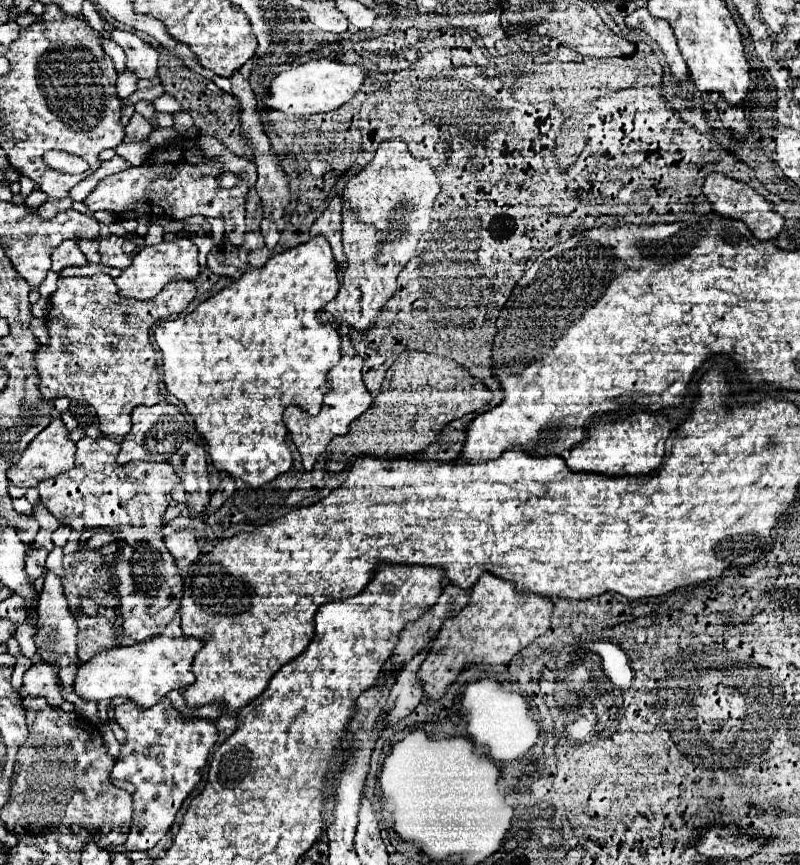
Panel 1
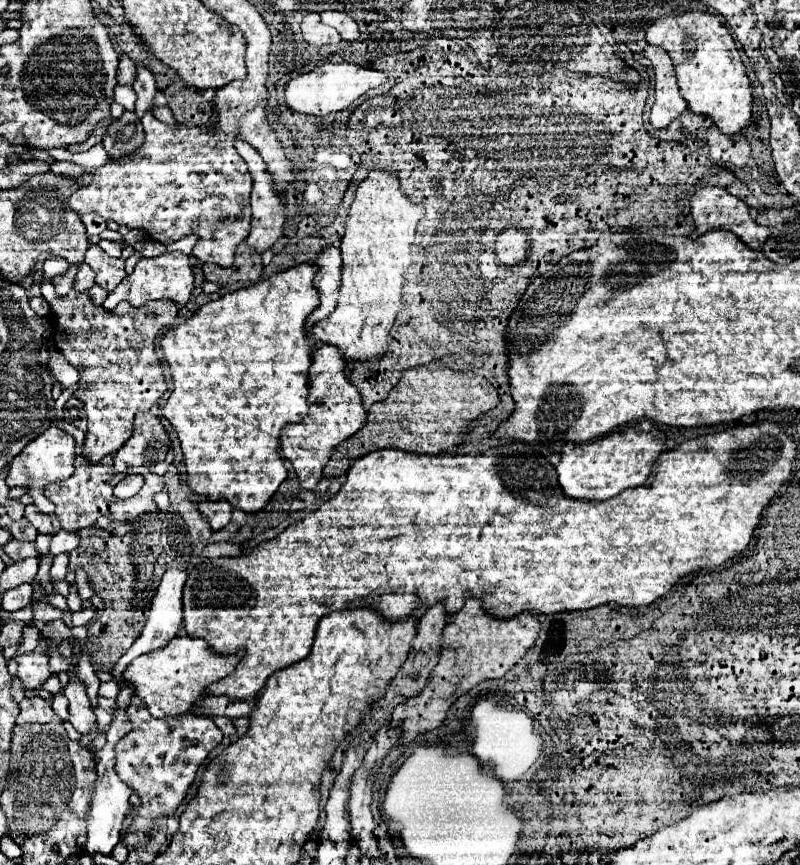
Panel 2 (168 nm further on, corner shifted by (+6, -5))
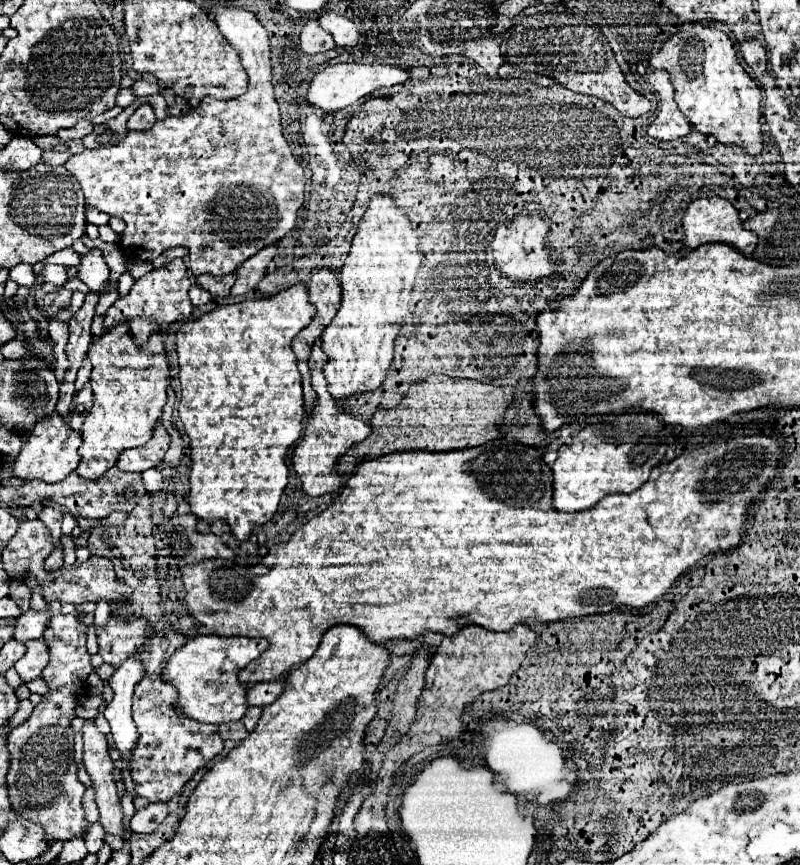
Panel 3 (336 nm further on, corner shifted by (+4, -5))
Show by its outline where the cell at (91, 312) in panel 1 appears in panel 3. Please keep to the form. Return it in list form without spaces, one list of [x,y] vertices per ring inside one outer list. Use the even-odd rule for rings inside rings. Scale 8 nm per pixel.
[[[117,323],[99,337],[93,335],[89,359],[93,363],[91,389],[95,405],[81,427],[83,445],[79,447],[81,463],[77,473],[85,479],[97,479],[115,465],[123,449],[143,445],[151,439],[153,427],[167,401],[171,367],[163,347],[163,331],[153,331],[147,345],[141,347],[133,341],[127,323]]]

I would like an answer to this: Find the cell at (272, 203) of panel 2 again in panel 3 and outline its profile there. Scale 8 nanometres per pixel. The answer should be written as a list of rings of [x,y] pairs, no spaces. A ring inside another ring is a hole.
[[[267,245],[263,249],[259,249],[259,253],[255,253],[253,257],[249,257],[239,269],[237,269],[237,281],[231,287],[232,295],[243,295],[251,289],[257,287],[257,283],[263,279],[265,269],[269,265],[269,261],[275,257],[277,253],[277,245]]]

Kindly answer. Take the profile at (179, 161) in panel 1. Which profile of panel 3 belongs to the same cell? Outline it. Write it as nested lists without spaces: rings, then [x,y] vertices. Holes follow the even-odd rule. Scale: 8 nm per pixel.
[[[209,5],[209,9],[219,31],[241,55],[241,63],[249,75],[249,89],[227,101],[205,97],[191,113],[155,121],[153,127],[145,131],[129,131],[119,145],[85,149],[83,153],[69,157],[65,167],[81,183],[85,205],[125,221],[123,249],[133,259],[151,261],[165,249],[183,245],[189,249],[189,259],[197,275],[227,275],[233,273],[247,257],[263,249],[263,245],[279,241],[295,227],[297,211],[303,205],[305,175],[301,175],[301,165],[293,157],[291,147],[281,133],[265,27],[243,7]]]

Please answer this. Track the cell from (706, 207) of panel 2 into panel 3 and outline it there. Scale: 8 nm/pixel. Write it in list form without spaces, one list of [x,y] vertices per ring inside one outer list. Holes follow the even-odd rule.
[[[701,197],[695,199],[683,217],[683,231],[685,231],[685,247],[695,249],[703,243],[729,243],[737,247],[743,255],[751,255],[757,245],[757,233],[747,231],[739,219],[739,211],[723,197]]]

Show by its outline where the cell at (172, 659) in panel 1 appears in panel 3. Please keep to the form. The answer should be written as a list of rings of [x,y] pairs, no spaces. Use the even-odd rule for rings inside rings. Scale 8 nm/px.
[[[197,635],[187,639],[187,645],[181,645],[173,657],[167,661],[167,667],[163,669],[161,677],[163,681],[171,683],[177,691],[179,697],[173,703],[175,711],[183,717],[195,719],[199,723],[229,723],[229,721],[239,721],[245,711],[247,711],[247,701],[245,701],[245,687],[237,681],[237,673],[255,657],[259,657],[267,649],[267,641],[263,639],[247,639],[247,637],[217,637],[217,635]]]

